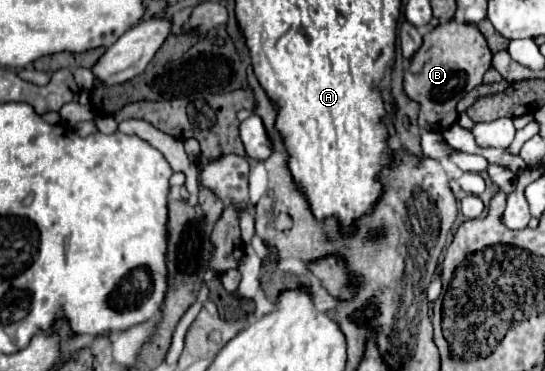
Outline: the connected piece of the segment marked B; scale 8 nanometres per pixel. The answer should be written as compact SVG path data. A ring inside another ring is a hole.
M446 21L430 29L422 37L422 47L410 59L410 67L404 71L404 91L420 105L418 125L426 131L446 131L458 121L456 105L482 83L482 75L488 71L492 53L486 45L484 35L476 25L458 21Z

